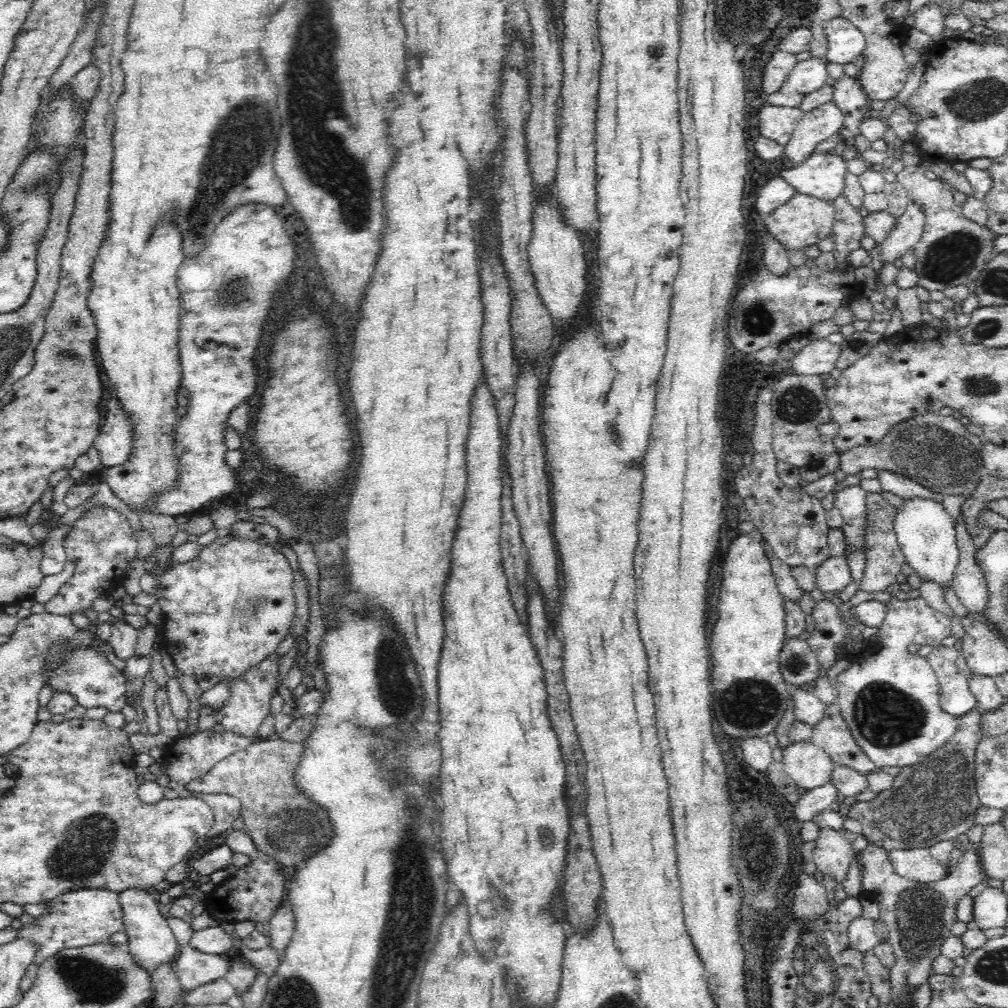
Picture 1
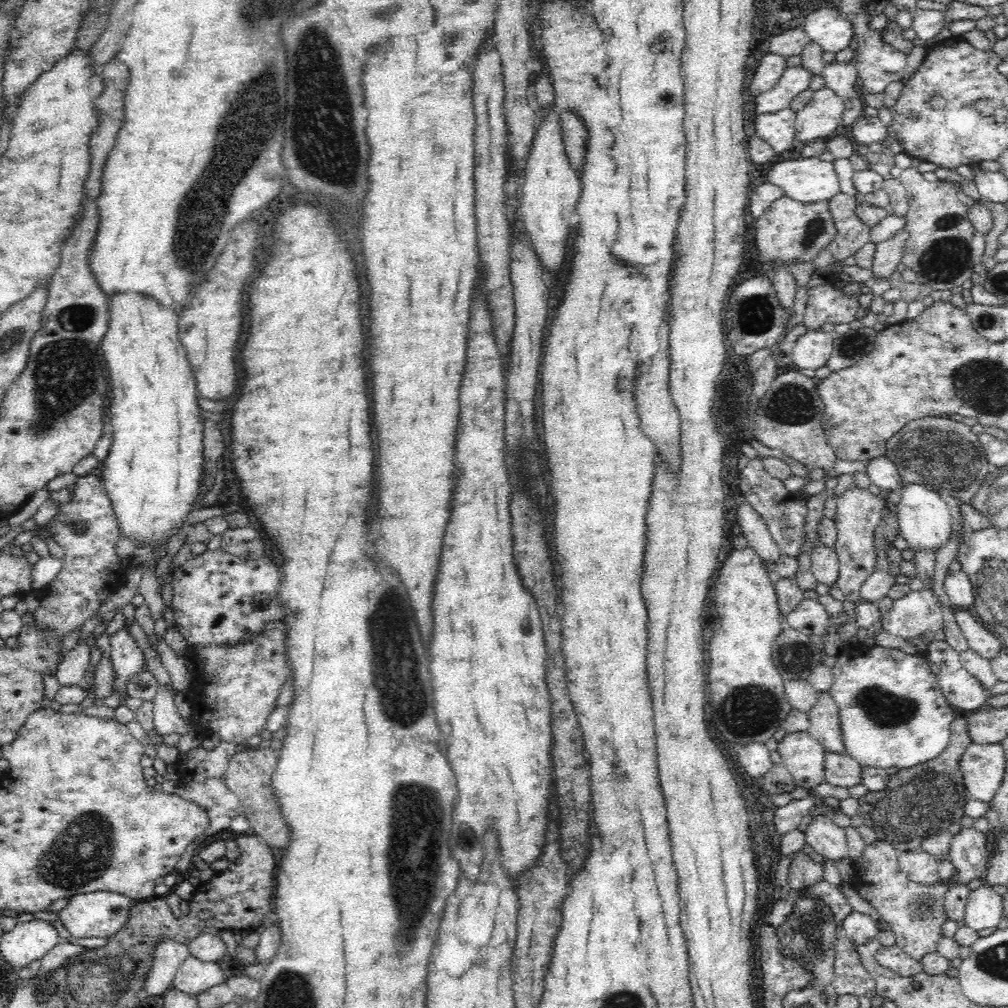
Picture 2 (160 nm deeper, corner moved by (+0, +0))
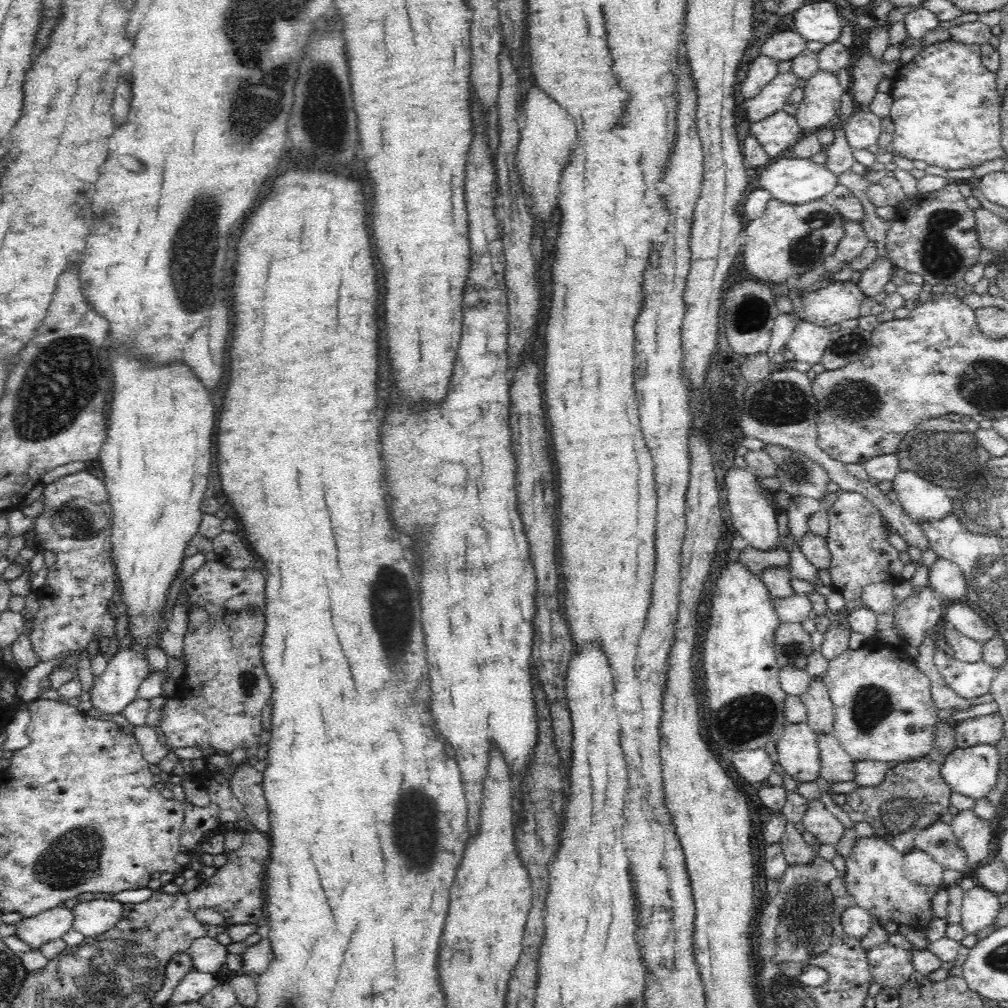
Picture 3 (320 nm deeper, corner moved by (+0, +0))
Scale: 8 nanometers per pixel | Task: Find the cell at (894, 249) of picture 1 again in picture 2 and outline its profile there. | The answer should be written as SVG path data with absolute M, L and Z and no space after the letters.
M900 229L892 238L877 244L877 249L871 266L874 278L890 278L900 264L907 232Z

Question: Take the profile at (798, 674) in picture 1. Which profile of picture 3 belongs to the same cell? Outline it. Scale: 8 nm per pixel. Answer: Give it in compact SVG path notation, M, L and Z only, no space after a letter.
M781 622L775 632L775 651L780 666L794 665L806 670L806 657L812 651L810 633L803 629L801 623Z

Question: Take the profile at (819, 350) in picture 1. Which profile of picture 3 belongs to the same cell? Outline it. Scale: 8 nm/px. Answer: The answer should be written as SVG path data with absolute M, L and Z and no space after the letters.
M800 320L786 345L794 353L794 360L813 365L821 362L830 340L828 327Z

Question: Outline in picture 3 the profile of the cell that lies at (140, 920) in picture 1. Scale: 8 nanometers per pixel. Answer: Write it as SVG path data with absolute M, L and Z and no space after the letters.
M177 951L172 954L167 966L165 967L164 979L161 988L152 996L153 1004L166 1004L173 994L173 990L178 986L181 978L188 974L193 968L191 956L187 951Z

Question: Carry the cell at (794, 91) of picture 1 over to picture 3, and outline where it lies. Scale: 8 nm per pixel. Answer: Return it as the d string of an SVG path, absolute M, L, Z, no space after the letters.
M790 71L778 74L757 96L745 99L743 105L748 121L752 124L783 110L783 105L798 88L797 82L798 77Z

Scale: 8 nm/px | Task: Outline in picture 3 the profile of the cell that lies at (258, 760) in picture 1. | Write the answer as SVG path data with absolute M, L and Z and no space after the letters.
M250 760L240 763L231 771L231 789L243 804L247 819L256 830L268 833L271 830L271 816L262 784L263 772L250 765Z

